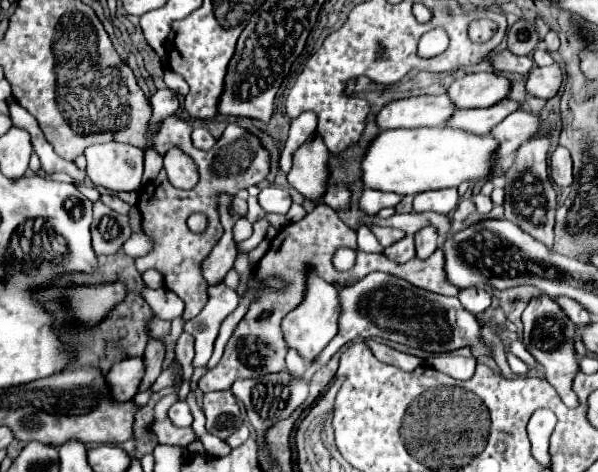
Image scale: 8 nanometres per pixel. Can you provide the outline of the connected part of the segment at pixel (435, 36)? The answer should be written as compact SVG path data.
M435 28L425 33L418 43L418 55L429 58L445 51L449 45L449 39L442 28Z

